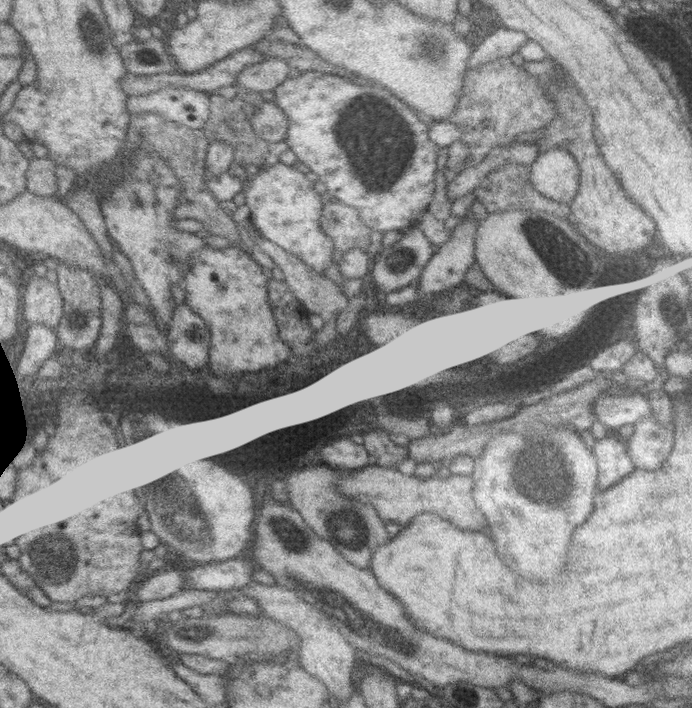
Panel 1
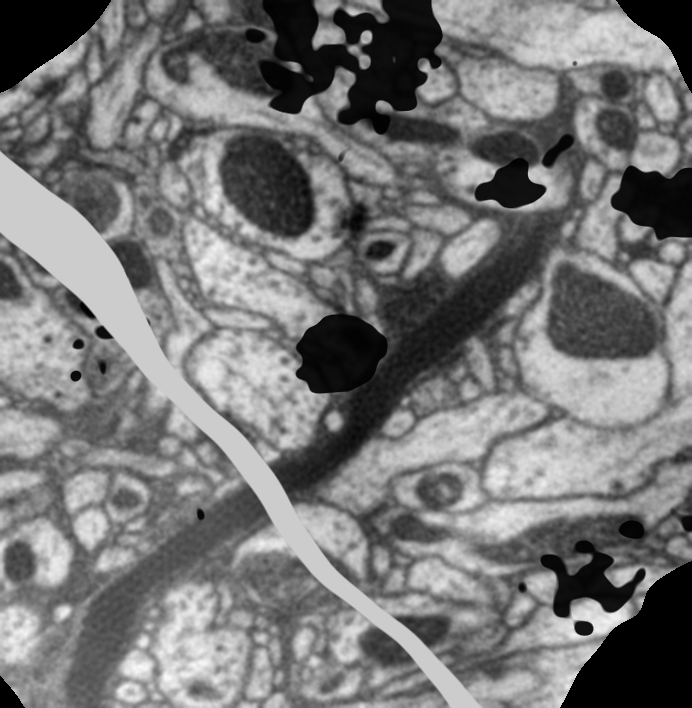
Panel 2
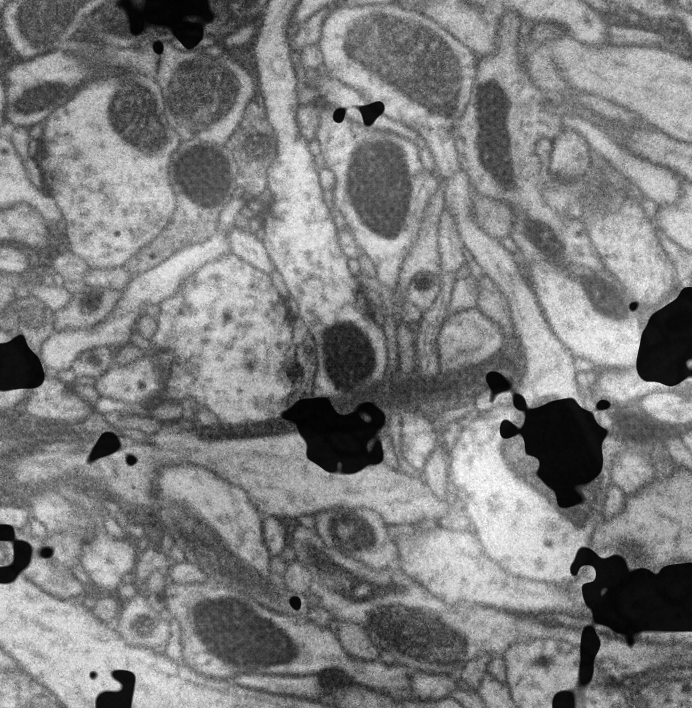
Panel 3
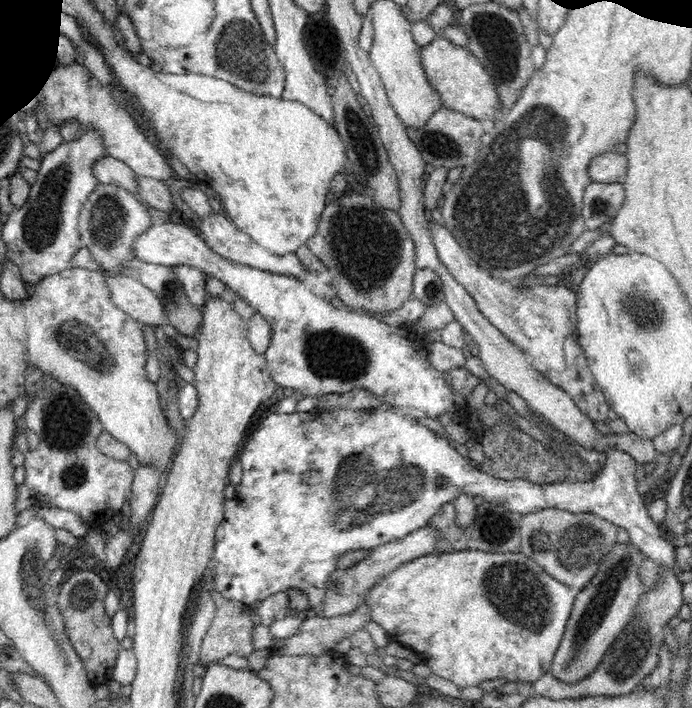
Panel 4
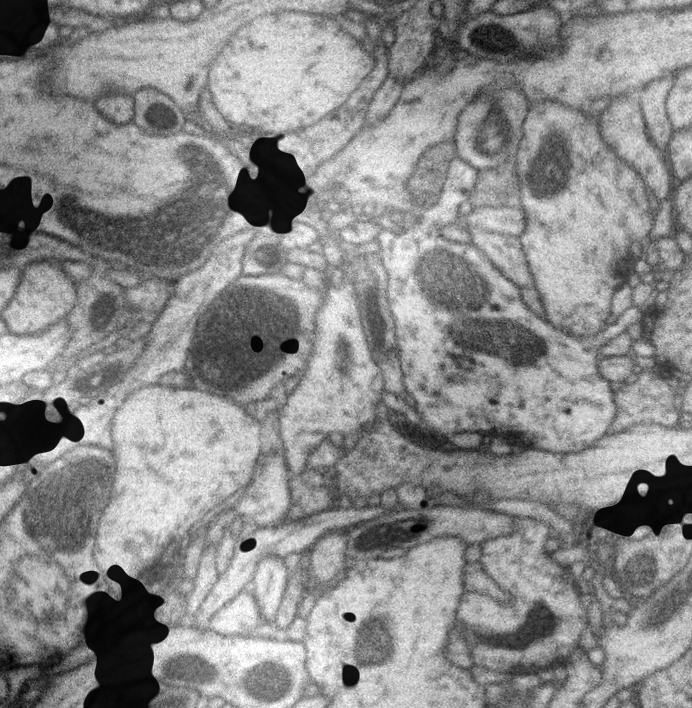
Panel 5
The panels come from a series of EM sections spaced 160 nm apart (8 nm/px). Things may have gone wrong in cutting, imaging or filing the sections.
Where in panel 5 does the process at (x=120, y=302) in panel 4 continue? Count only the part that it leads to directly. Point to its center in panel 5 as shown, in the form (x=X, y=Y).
(x=328, y=553)

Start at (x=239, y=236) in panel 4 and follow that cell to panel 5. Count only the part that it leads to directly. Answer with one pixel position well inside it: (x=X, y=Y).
(x=267, y=501)

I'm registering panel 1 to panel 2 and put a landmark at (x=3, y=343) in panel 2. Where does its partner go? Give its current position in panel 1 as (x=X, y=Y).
(x=69, y=129)

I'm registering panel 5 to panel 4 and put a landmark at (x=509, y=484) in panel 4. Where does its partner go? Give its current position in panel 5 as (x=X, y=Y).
(x=441, y=178)

